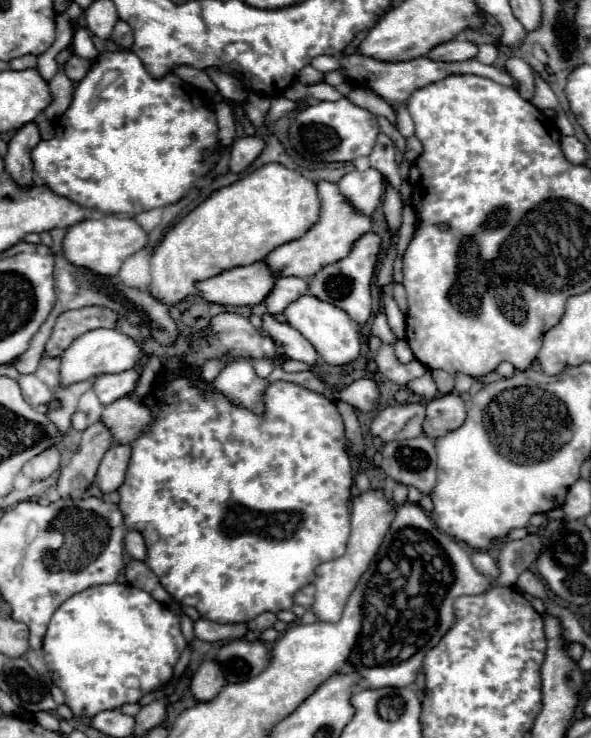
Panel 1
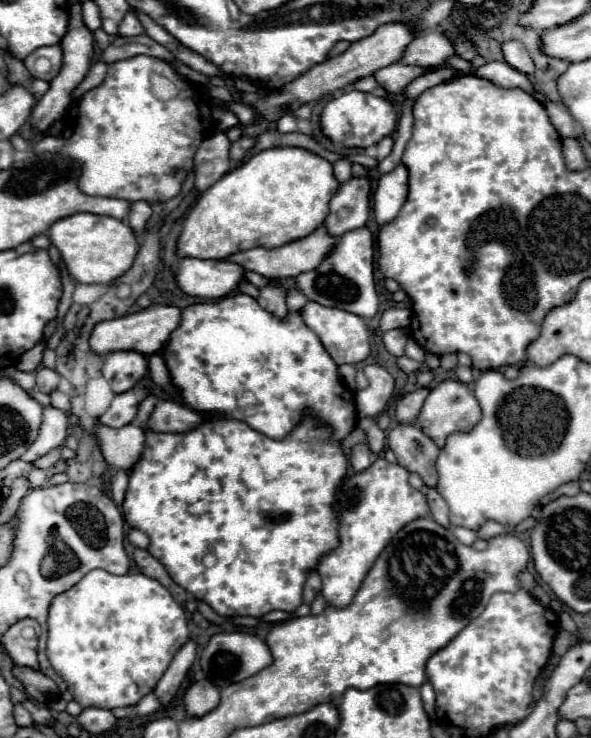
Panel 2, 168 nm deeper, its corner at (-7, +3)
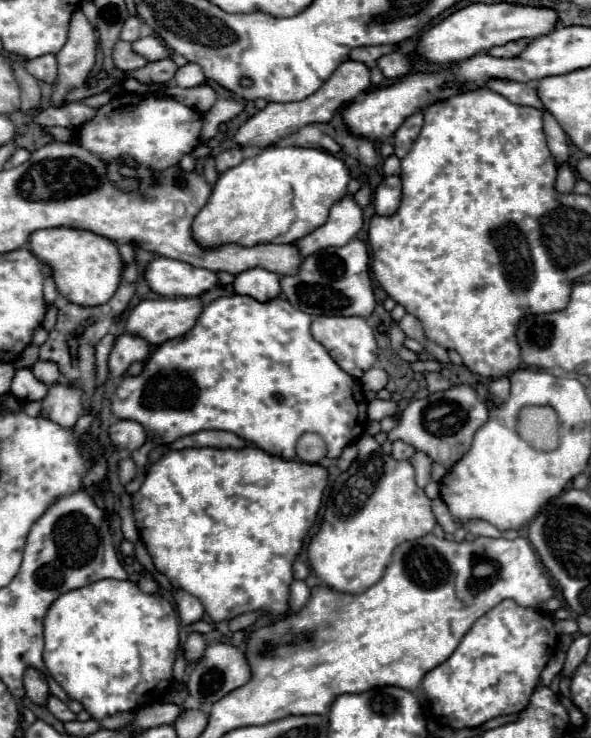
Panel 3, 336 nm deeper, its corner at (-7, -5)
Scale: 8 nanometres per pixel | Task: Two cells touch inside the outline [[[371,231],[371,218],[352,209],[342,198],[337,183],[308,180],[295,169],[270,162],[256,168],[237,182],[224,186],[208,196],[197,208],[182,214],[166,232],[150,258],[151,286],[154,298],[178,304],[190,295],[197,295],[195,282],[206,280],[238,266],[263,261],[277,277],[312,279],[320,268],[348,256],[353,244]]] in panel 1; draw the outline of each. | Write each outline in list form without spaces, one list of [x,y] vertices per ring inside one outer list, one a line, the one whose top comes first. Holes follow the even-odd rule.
[[[264,164],[230,186],[212,192],[197,208],[182,214],[174,222],[151,254],[149,292],[167,305],[178,304],[190,295],[197,295],[195,282],[212,278],[224,270],[264,261],[264,257],[281,244],[304,236],[318,221],[320,211],[317,181],[308,180],[300,172],[283,164]]]
[[[326,179],[317,181],[317,192],[320,198],[320,217],[313,228],[309,228],[304,236],[292,240],[286,244],[281,244],[272,250],[266,257],[264,263],[270,272],[277,274],[277,277],[298,277],[302,279],[312,279],[320,268],[328,264],[334,264],[348,256],[353,244],[366,232],[371,231],[371,218],[363,216],[352,209],[352,206],[342,198],[338,191],[337,183],[326,182]]]

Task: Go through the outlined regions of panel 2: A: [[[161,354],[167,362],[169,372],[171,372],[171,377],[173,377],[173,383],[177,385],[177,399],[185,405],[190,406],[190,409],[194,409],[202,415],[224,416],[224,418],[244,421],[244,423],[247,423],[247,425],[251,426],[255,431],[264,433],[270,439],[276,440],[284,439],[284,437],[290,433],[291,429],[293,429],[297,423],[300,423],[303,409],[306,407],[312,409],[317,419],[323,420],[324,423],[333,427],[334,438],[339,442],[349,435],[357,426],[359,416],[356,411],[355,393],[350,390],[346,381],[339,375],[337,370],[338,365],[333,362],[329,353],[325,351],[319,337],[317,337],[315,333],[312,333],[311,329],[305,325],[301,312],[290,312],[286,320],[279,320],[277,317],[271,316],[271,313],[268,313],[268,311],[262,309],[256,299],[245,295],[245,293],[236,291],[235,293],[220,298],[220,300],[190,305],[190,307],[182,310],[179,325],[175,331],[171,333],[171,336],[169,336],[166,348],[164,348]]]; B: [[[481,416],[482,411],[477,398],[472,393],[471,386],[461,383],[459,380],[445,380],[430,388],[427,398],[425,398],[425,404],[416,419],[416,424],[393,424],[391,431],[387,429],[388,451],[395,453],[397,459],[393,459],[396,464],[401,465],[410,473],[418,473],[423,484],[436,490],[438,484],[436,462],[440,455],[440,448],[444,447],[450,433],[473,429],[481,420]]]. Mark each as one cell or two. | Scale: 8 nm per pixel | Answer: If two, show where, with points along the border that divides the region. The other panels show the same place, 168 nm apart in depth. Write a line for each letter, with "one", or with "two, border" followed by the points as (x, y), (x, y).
A: one
B: two, border (415, 424), (428, 435), (440, 447)

